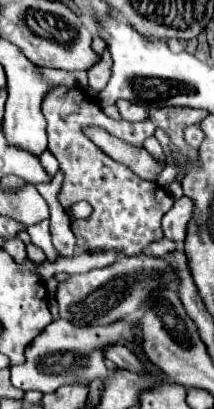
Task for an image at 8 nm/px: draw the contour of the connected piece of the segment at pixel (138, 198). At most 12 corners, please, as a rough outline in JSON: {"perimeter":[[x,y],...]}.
{"perimeter":[[85,91],[43,99],[49,151],[81,251],[135,255],[163,237],[175,199],[83,135],[137,146],[155,134],[107,117]]}

